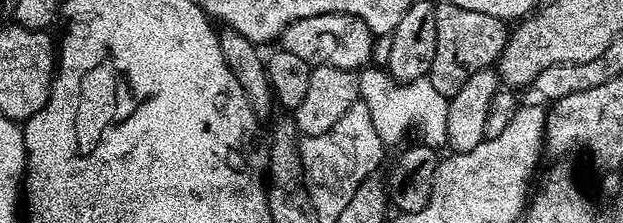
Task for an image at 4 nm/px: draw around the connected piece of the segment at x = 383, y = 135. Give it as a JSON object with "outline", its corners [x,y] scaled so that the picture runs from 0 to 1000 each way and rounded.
{"outline":[[[591,296],[576,327],[578,448],[592,480],[594,534],[618,655],[636,646],[660,574],[676,592],[689,664],[711,668],[717,650],[716,511],[719,448],[697,404],[692,354],[644,368],[623,336],[615,300]]]}

